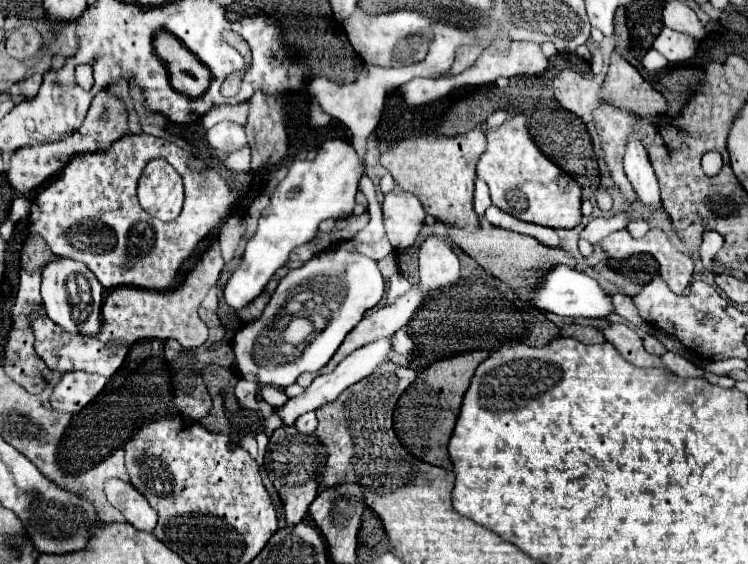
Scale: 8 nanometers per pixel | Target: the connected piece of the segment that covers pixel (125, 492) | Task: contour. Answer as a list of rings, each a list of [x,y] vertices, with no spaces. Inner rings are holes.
[[[109,480],[105,484],[105,494],[107,494],[107,500],[117,510],[121,510],[121,514],[127,518],[127,522],[133,524],[137,530],[151,532],[155,528],[157,512],[129,482]]]

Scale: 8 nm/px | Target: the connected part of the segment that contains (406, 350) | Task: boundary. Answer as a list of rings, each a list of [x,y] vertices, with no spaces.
[[[401,328],[397,334],[395,334],[395,340],[393,340],[393,348],[399,352],[399,354],[405,354],[405,356],[413,356],[415,354],[415,342],[411,340],[409,332],[405,328]]]

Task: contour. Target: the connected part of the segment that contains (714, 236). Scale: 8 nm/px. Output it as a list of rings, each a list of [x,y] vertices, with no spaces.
[[[706,231],[704,233],[699,253],[706,270],[714,272],[712,266],[713,259],[717,252],[722,248],[723,244],[724,239],[720,234],[714,231]]]

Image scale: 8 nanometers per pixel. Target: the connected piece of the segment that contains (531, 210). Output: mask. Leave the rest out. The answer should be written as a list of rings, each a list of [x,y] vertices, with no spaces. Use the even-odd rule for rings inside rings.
[[[513,116],[499,128],[487,132],[487,148],[479,158],[477,178],[489,186],[495,206],[519,220],[551,228],[575,228],[581,222],[581,186],[575,182],[575,178],[565,174],[565,170],[555,166],[543,152],[539,152],[539,146],[531,138],[527,116]]]

